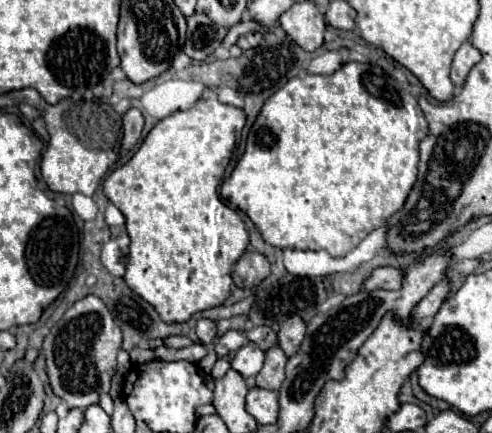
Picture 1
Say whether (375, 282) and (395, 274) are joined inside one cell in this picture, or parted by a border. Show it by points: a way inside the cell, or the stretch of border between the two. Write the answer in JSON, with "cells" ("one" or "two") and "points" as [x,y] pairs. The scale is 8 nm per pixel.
{"cells":"one","points":[[385,274]]}

